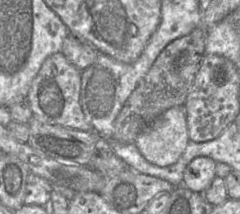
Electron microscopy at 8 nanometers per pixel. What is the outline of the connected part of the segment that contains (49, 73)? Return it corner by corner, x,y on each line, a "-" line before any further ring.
62,52
49,56
42,64
27,94
33,117
51,124
81,131
93,130
80,104
82,71
71,64

